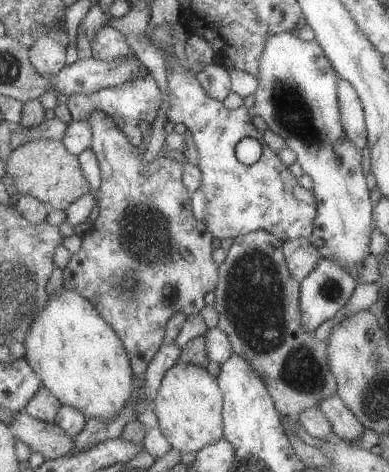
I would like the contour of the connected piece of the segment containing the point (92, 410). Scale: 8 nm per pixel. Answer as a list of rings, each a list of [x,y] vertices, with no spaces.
[[[63,288],[59,294],[51,296],[47,308],[35,320],[27,340],[26,358],[44,386],[49,388],[63,405],[73,406],[81,410],[88,419],[113,420],[127,408],[135,394],[135,372],[127,351],[119,334],[107,323],[98,309],[79,292]]]

